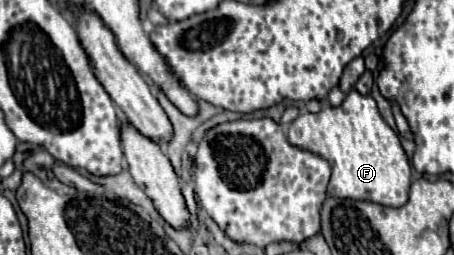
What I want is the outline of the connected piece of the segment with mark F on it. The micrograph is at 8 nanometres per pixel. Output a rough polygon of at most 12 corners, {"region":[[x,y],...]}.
{"region":[[375,99],[299,115],[291,145],[331,165],[327,193],[407,203],[411,165]]}

